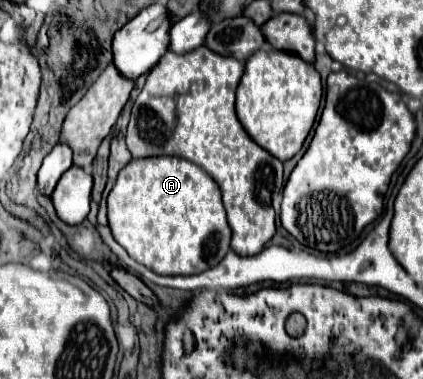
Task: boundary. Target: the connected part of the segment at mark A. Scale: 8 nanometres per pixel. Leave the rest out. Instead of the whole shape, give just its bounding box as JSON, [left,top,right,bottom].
[107,155,231,275]

